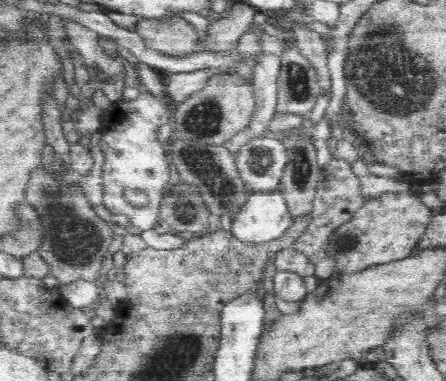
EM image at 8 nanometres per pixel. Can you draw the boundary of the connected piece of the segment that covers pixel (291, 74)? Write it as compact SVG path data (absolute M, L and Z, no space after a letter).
M297 46L280 55L275 113L307 114L322 95L317 72Z

